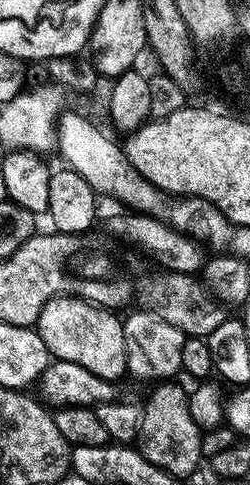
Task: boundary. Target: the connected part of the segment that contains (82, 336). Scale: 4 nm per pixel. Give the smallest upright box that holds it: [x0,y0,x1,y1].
[37,295,127,381]

